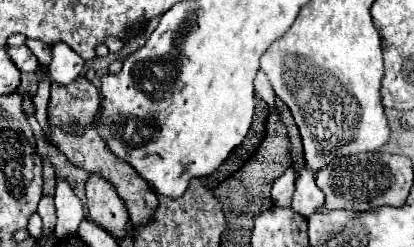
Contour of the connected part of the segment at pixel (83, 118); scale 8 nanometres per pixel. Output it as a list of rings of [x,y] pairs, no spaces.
[[[84,76],[76,78],[76,82],[68,86],[52,84],[48,116],[54,126],[70,130],[70,124],[88,126],[92,114],[100,108],[100,92],[98,88],[88,82]]]

